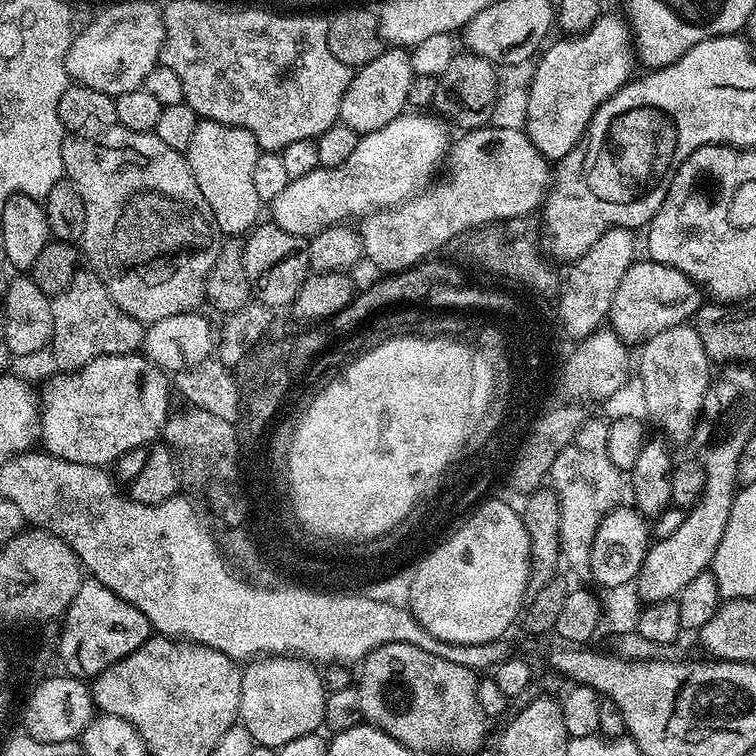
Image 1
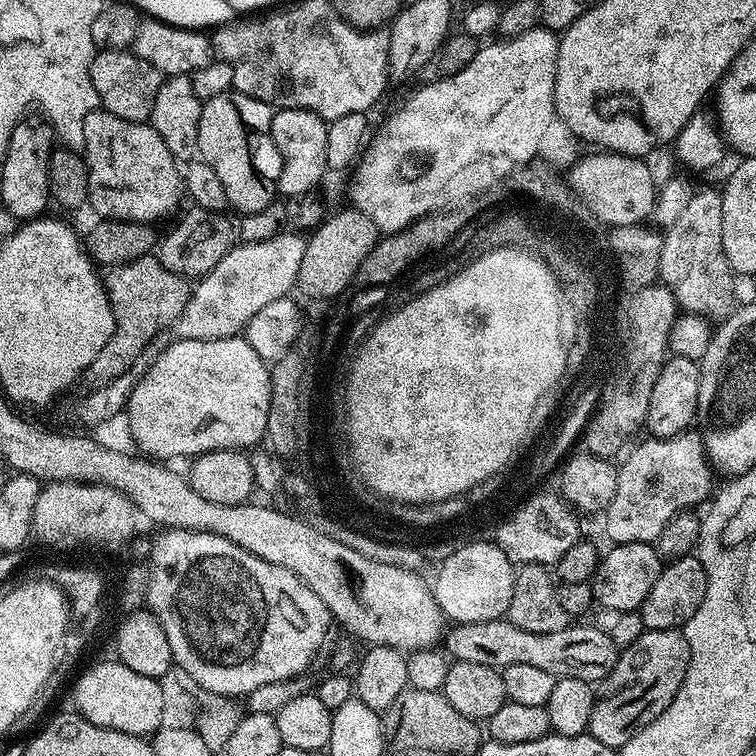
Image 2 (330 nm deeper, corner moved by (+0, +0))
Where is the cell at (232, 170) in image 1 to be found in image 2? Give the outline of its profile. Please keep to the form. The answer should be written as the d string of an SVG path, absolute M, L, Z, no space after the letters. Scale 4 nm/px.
M235 90L203 101L198 118L198 156L218 174L229 205L237 208L237 213L263 210L277 199L280 154L271 134L273 111L271 104Z

